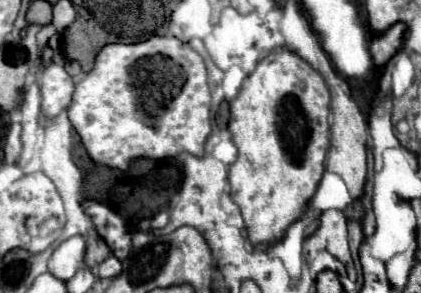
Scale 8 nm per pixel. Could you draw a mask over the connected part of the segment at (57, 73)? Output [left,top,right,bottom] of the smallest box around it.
[41,64,73,118]

